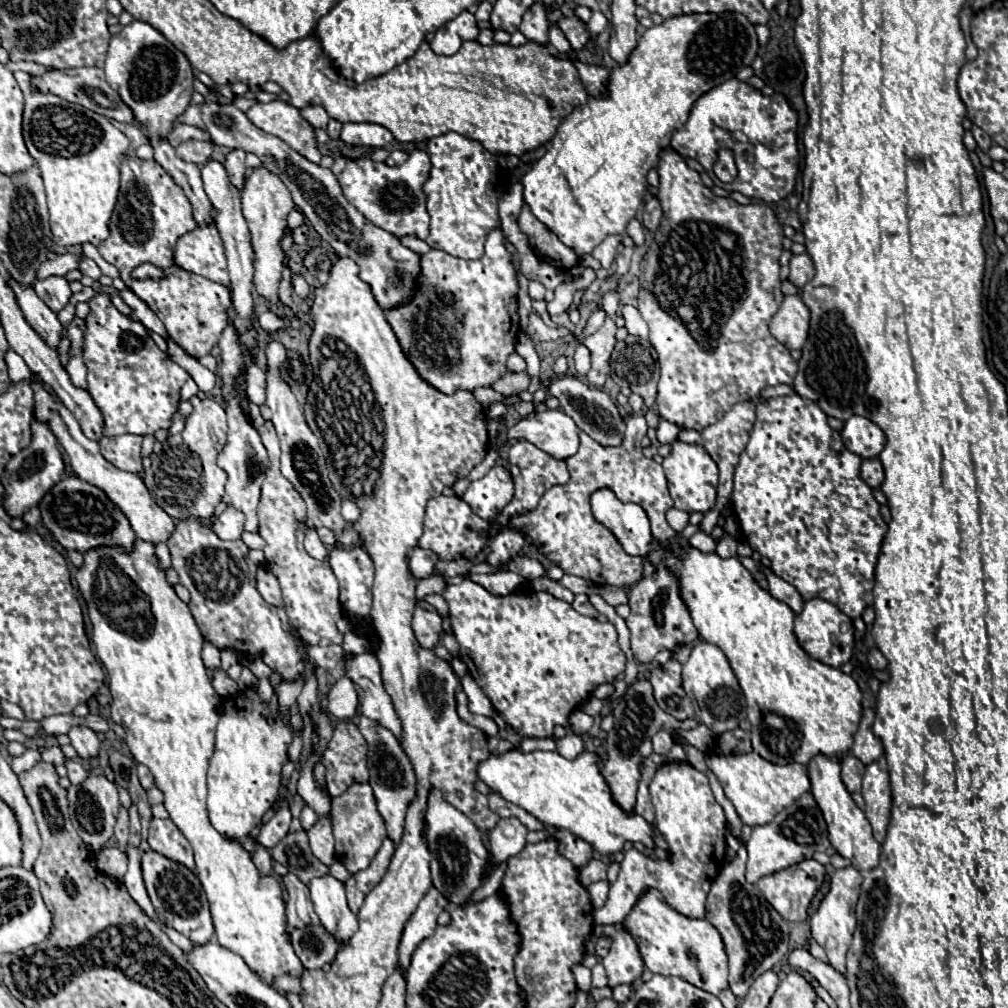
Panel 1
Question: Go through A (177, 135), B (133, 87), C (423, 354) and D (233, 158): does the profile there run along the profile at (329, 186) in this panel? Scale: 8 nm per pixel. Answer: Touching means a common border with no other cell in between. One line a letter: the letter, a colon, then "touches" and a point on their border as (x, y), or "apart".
A: touches (196, 128)
B: touches (181, 113)
C: touches (413, 288)
D: touches (240, 148)

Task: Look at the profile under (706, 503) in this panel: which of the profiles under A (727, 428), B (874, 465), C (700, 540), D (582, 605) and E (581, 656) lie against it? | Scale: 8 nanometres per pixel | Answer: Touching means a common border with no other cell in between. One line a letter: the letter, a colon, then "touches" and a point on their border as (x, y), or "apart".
A: touches (718, 475)
B: apart
C: apart
D: apart
E: apart

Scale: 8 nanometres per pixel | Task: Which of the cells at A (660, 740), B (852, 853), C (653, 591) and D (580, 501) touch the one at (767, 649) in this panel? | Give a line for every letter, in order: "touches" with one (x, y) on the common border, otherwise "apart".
A: apart
B: touches (825, 757)
C: touches (683, 599)
D: touches (611, 530)

